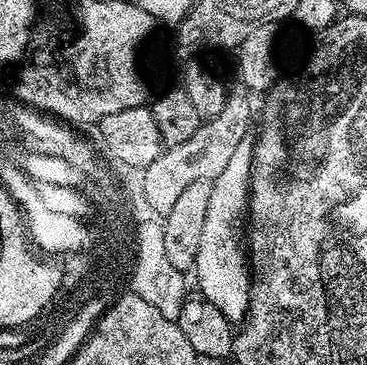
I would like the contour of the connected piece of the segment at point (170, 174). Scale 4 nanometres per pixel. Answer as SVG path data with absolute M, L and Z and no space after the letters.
M230 90L226 94L223 113L219 113L219 117L204 120L201 127L195 129L195 134L189 140L183 141L183 145L165 147L161 155L144 168L144 192L147 193L148 204L154 216L163 217L171 213L175 200L183 194L187 185L192 185L194 181L212 181L219 177L225 166L231 165L231 156L235 149L246 142L248 135L245 134L249 131L253 107L249 104L250 96L244 90L236 90Z

